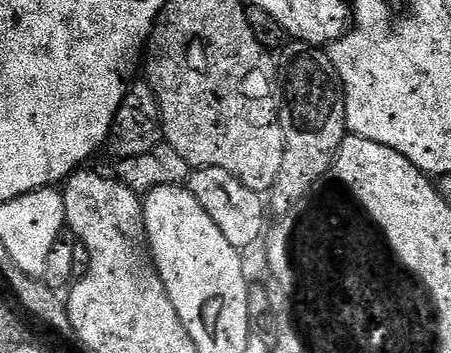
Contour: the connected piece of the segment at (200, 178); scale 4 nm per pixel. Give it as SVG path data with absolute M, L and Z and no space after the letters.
M203 166L190 173L187 188L195 196L195 200L199 200L199 204L203 204L207 216L211 216L211 220L215 220L215 224L219 224L219 232L223 232L223 236L227 236L227 240L231 240L231 244L236 250L248 251L248 246L262 241L267 230L267 223L265 224L266 199L264 202L261 199L264 197L258 191L247 188L247 184L243 184L240 178L236 178L235 175L223 168Z

